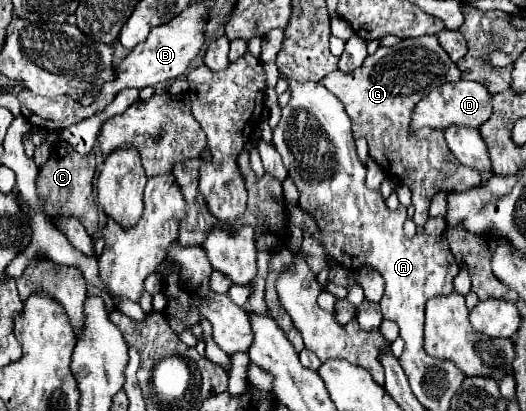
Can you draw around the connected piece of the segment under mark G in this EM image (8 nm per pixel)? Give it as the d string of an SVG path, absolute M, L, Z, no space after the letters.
M436 36L406 38L392 48L380 46L376 54L368 56L354 72L332 72L322 78L322 86L344 104L352 120L352 136L364 136L372 150L372 158L388 172L388 176L394 176L412 190L412 204L416 208L414 222L420 228L428 220L428 206L436 192L466 192L480 184L480 172L462 166L450 150L446 150L442 130L422 128L410 132L412 110L422 96L446 82L458 80L460 70L438 44Z

